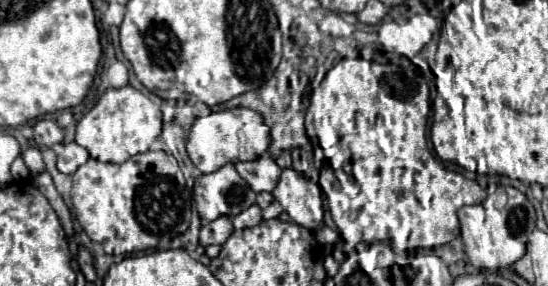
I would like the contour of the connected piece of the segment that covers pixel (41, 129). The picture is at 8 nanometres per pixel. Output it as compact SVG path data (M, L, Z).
M39 120L33 130L35 130L35 142L41 148L51 148L63 142L63 128L59 128L57 122L53 120Z

